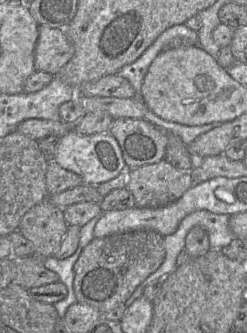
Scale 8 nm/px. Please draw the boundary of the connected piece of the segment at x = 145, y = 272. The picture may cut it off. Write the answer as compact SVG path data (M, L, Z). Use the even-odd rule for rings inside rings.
M134 229L94 237L74 265L76 300L106 313L125 303L136 288L162 265L165 258L164 236L154 230Z

